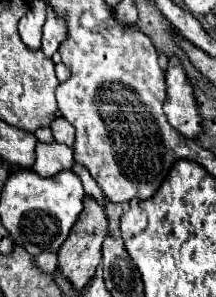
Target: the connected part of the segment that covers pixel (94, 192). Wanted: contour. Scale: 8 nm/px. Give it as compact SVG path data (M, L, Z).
M74 164L74 166L72 166L72 172L80 176L80 180L82 180L82 184L84 184L86 194L104 206L104 194L102 194L102 190L98 188L98 184L94 182L94 178L90 176L90 172L88 172L82 164Z

